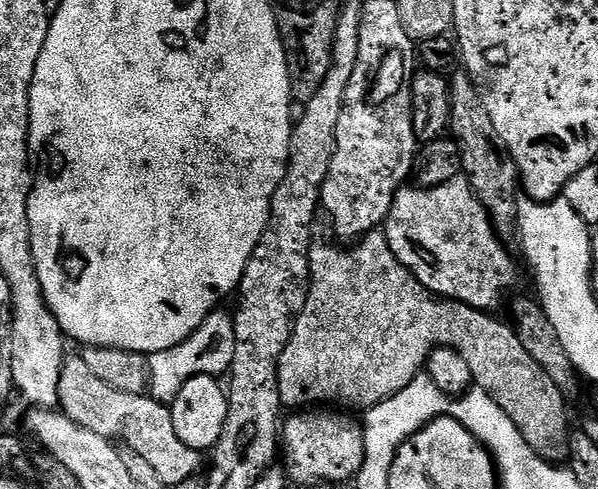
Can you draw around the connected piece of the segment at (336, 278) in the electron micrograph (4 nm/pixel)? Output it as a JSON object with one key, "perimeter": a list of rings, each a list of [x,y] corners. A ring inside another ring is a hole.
{"perimeter":[[[377,229],[372,231],[355,245],[349,247],[352,247],[349,251],[343,251],[340,247],[331,247],[330,244],[323,243],[320,237],[313,238],[312,249],[308,258],[310,261],[310,277],[312,278],[312,282],[308,284],[308,300],[298,317],[294,333],[278,361],[278,393],[280,394],[281,404],[285,408],[308,409],[313,405],[327,405],[332,409],[347,409],[352,413],[366,413],[374,405],[386,401],[391,395],[398,393],[402,389],[406,389],[406,385],[410,385],[410,381],[418,378],[419,371],[416,370],[419,367],[421,370],[427,364],[428,355],[434,348],[449,347],[458,353],[462,353],[462,358],[470,365],[473,384],[479,390],[490,393],[490,397],[494,397],[494,401],[498,401],[498,405],[502,405],[502,410],[505,411],[506,417],[510,417],[510,421],[514,421],[514,425],[518,425],[518,433],[522,433],[522,437],[526,437],[526,445],[530,445],[530,449],[534,449],[534,453],[538,453],[543,459],[547,459],[553,465],[563,464],[569,458],[569,400],[565,399],[563,393],[558,389],[558,385],[554,385],[554,381],[550,381],[550,373],[546,373],[546,369],[542,369],[542,365],[538,365],[538,361],[534,361],[534,357],[530,357],[530,353],[526,353],[526,345],[522,345],[515,326],[508,324],[507,327],[502,320],[496,319],[500,317],[497,317],[495,314],[479,311],[470,305],[459,303],[453,299],[445,299],[444,296],[436,295],[430,289],[426,289],[426,285],[422,285],[422,281],[418,281],[418,277],[414,277],[414,273],[410,273],[410,269],[406,269],[406,265],[402,265],[402,261],[398,261],[398,257],[394,257],[394,249],[390,249],[388,238],[384,235],[383,230]]]}

